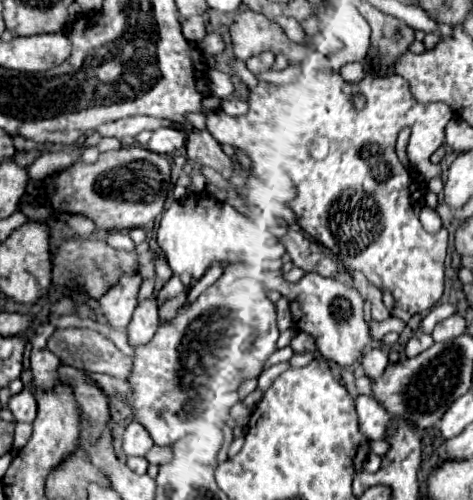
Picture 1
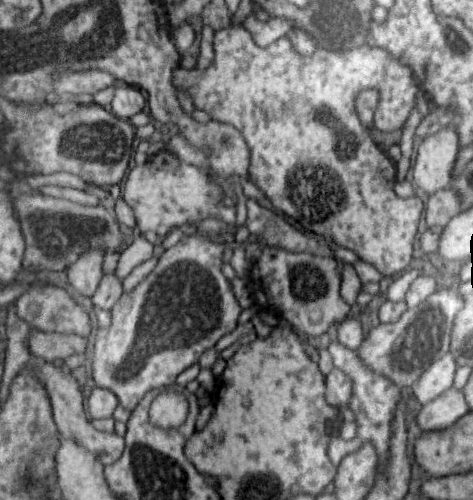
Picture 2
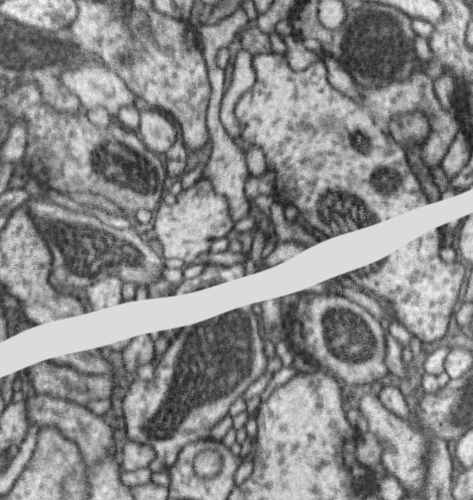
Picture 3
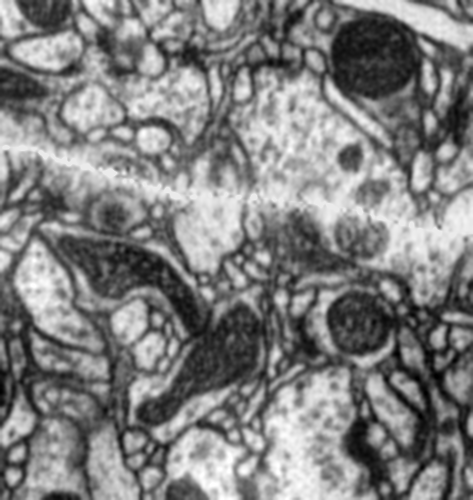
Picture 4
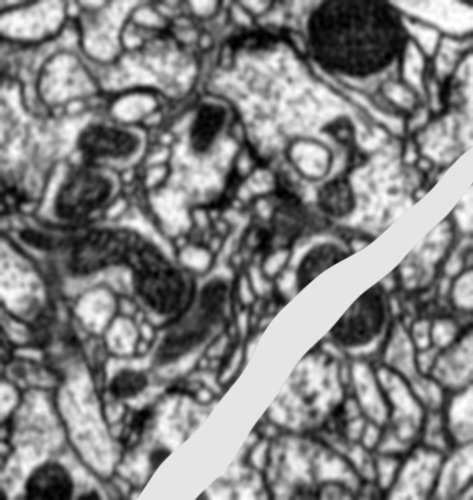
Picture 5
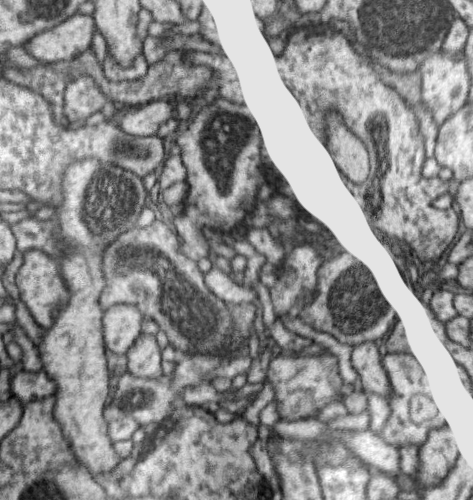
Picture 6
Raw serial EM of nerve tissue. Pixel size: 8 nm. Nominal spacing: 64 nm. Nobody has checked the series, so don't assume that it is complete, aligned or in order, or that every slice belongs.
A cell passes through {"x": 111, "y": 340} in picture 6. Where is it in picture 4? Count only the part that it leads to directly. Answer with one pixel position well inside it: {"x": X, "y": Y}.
{"x": 130, "y": 322}

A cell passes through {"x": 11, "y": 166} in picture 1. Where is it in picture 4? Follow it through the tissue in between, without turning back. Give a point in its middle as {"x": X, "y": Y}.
{"x": 11, "y": 214}

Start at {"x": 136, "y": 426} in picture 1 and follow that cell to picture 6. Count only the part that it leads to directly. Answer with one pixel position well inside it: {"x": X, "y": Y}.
{"x": 123, "y": 429}

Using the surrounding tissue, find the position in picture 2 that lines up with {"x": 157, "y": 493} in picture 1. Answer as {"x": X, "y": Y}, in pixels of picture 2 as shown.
{"x": 124, "y": 452}

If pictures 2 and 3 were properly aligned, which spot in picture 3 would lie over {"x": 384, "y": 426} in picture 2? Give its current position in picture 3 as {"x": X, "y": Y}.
{"x": 424, "y": 486}

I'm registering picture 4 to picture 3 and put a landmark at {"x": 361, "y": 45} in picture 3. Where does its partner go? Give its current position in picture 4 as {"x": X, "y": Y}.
{"x": 359, "y": 55}

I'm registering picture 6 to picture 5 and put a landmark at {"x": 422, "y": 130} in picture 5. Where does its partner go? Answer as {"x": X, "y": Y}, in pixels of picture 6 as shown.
{"x": 449, "y": 129}

